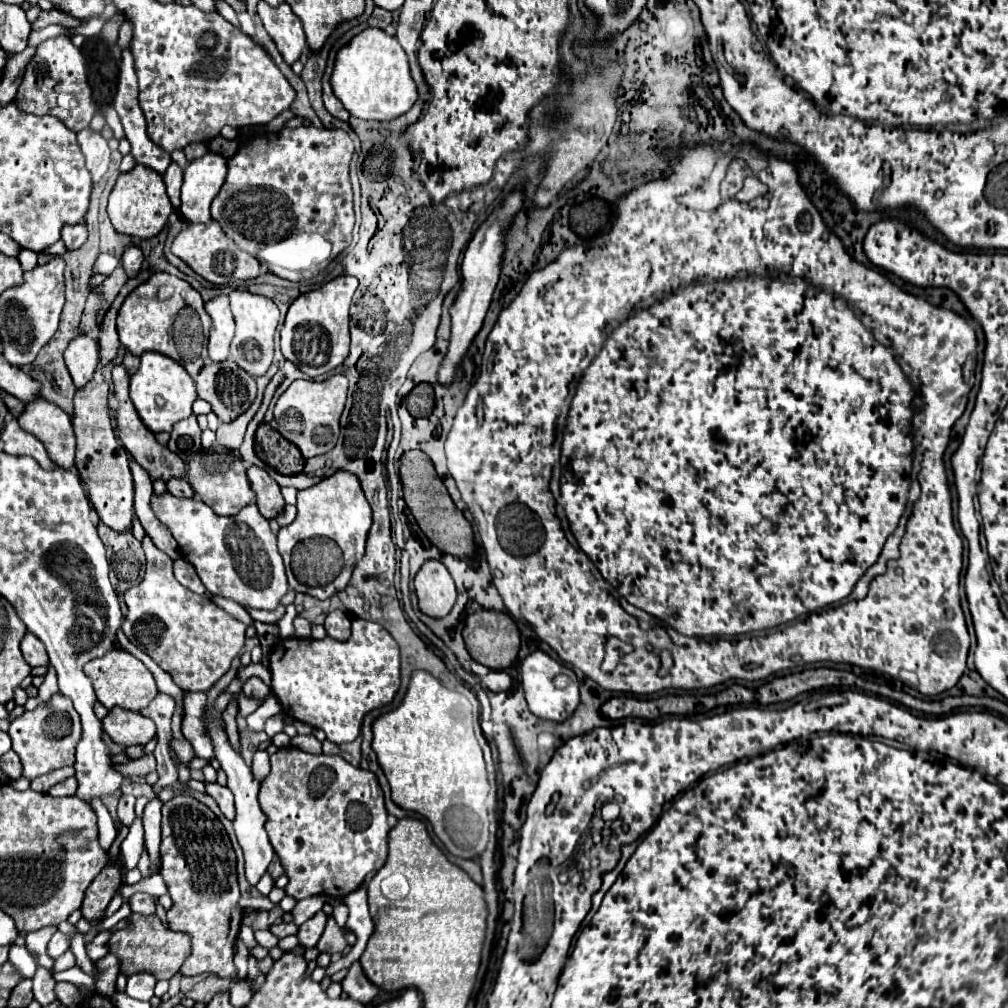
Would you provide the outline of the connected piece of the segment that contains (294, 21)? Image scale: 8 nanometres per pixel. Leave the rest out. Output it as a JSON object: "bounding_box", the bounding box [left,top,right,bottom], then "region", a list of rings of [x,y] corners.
{"bounding_box":[257,1,305,65],"region":[[[259,1],[257,9],[265,31],[277,45],[281,57],[285,59],[287,65],[293,65],[301,57],[301,51],[305,49],[305,33],[299,23],[299,17],[293,15],[287,3],[271,7],[265,1]]]}

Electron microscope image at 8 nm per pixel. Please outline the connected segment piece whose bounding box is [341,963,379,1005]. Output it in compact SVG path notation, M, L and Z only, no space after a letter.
M359 963L351 965L351 969L349 969L349 973L347 973L347 977L343 979L341 985L343 985L343 991L351 999L355 999L359 1003L365 1003L365 1005L371 1003L379 993L379 989L365 977L365 973L363 973Z

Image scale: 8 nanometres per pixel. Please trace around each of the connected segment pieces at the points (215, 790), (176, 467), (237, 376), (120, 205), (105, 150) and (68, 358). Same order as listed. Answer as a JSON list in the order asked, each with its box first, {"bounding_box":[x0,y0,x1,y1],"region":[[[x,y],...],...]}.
[{"bounding_box":[207,783,235,821],"region":[[[207,783],[207,793],[217,801],[221,813],[233,821],[235,819],[235,805],[233,805],[233,795],[227,787],[221,787],[219,783]]]},{"bounding_box":[113,365,187,483],"region":[[[117,365],[117,367],[113,369],[113,383],[115,383],[115,399],[119,401],[119,407],[117,407],[117,411],[115,411],[115,417],[117,417],[117,427],[119,427],[119,433],[121,433],[119,439],[121,439],[123,447],[125,447],[125,449],[129,451],[129,455],[149,473],[151,481],[161,479],[161,481],[167,483],[171,477],[183,479],[185,473],[187,473],[187,469],[185,469],[185,463],[181,461],[181,457],[175,455],[175,453],[171,453],[167,447],[159,445],[157,439],[155,439],[155,435],[151,435],[151,433],[147,431],[147,427],[143,427],[143,423],[139,423],[139,417],[137,417],[135,411],[133,411],[135,407],[131,407],[131,399],[129,399],[129,395],[127,395],[129,375],[127,375],[127,371],[125,371],[123,365]]]},{"bounding_box":[195,361,257,423],"region":[[[207,361],[205,367],[201,369],[201,373],[195,377],[195,383],[197,383],[197,395],[211,403],[213,413],[223,423],[231,423],[239,415],[243,415],[251,407],[251,403],[255,401],[255,395],[257,395],[255,379],[251,375],[247,375],[247,371],[239,369],[239,365],[233,361],[223,361],[223,363]]]},{"bounding_box":[107,165,173,239],"region":[[[139,165],[133,171],[119,175],[119,179],[109,195],[109,205],[107,205],[107,213],[109,213],[109,219],[115,227],[115,231],[129,235],[129,237],[139,237],[139,239],[155,237],[165,227],[171,211],[173,211],[173,207],[165,193],[163,177],[155,175],[155,171],[147,171],[145,167],[139,167]]]},{"bounding_box":[77,127,109,183],"region":[[[85,127],[77,133],[77,141],[79,141],[79,147],[85,155],[85,161],[87,161],[87,169],[91,171],[93,175],[93,183],[97,183],[107,167],[109,167],[109,147],[107,147],[107,141],[103,139],[101,133],[93,131],[91,127]]]},{"bounding_box":[65,335,99,389],"region":[[[89,335],[75,337],[65,349],[65,365],[77,389],[83,389],[93,379],[97,363],[99,363],[99,349]]]}]

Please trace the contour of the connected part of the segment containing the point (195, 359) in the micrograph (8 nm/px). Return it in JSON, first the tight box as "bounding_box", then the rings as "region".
{"bounding_box":[117,273,211,377],"region":[[[167,273],[151,275],[149,281],[129,293],[117,315],[119,341],[129,353],[141,357],[145,351],[157,351],[185,369],[193,369],[193,377],[205,363],[209,329],[211,317],[203,309],[201,295],[187,281]]]}

